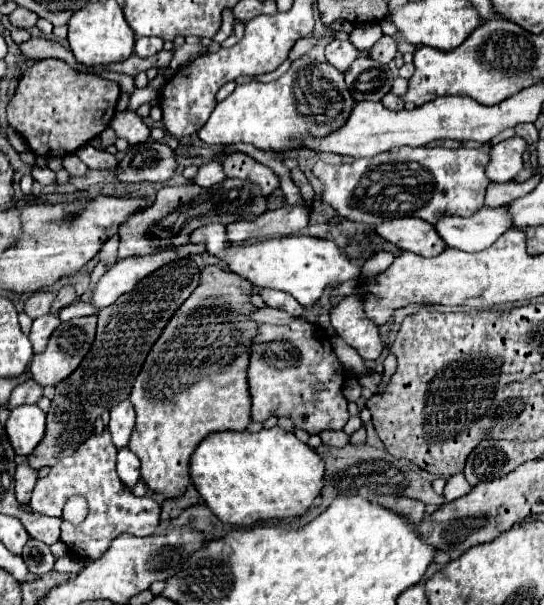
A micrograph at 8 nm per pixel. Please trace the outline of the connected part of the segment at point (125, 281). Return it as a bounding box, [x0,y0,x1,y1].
[90,241,204,309]

